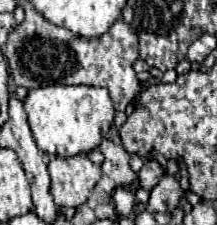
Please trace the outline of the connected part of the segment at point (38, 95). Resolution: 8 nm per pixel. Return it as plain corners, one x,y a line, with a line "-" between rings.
56,83
30,89
24,99
24,109
38,149
58,157
82,155
96,149
114,121
114,107
108,91
90,85

